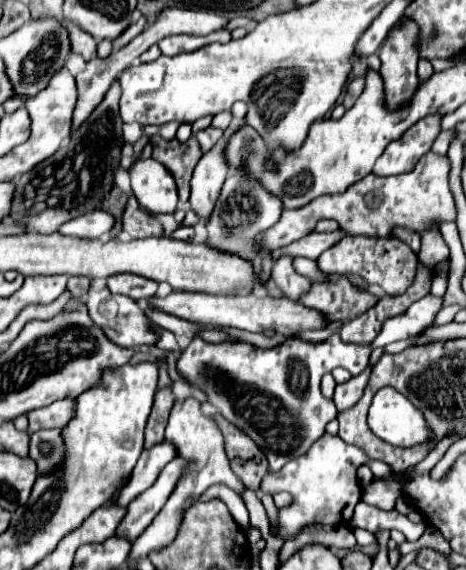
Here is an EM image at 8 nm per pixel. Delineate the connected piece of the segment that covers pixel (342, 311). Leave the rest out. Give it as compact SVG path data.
M330 274L330 282L314 284L308 294L300 298L302 304L320 310L328 320L354 320L374 306L378 296L372 292L358 292L346 278Z

